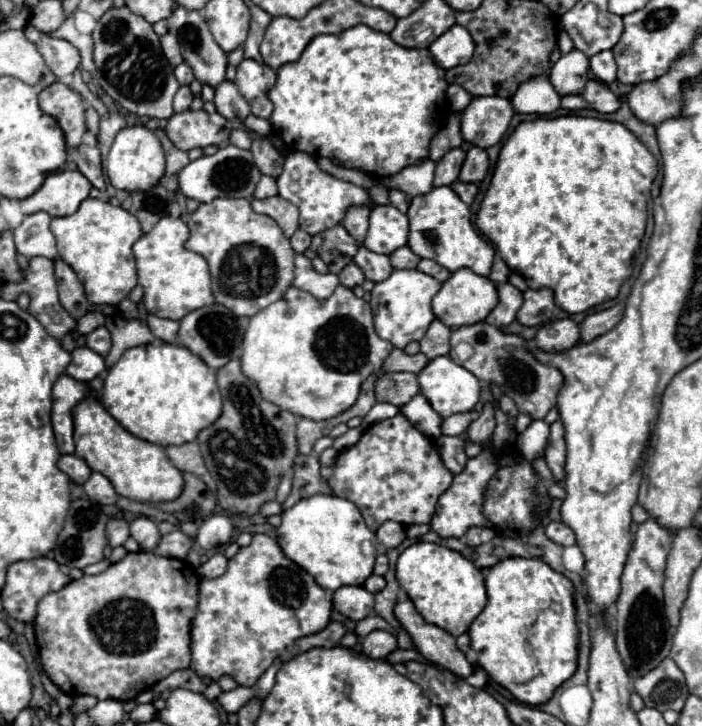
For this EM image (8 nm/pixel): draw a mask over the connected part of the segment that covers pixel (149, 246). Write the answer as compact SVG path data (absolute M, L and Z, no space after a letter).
M165 216L161 218L153 230L149 234L143 234L135 244L133 244L133 254L137 260L137 276L139 276L139 284L143 286L143 306L147 308L149 314L155 314L159 318L171 318L171 320L181 320L185 314L189 314L191 310L209 306L213 300L211 294L211 280L209 280L209 268L203 256L185 250L185 242L189 238L189 228L181 218L171 218Z

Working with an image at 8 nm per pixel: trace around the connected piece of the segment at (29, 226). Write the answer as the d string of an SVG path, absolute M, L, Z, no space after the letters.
M35 212L35 214L25 216L21 226L13 230L15 248L21 256L25 258L43 256L49 260L55 260L59 256L55 236L49 230L49 222L51 222L49 214Z

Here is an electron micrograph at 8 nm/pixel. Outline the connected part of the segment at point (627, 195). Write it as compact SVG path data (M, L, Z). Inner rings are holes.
M557 116L557 118L537 118L535 122L521 122L513 134L505 140L499 160L491 178L491 184L485 192L485 198L481 202L481 208L477 212L477 228L495 244L501 258L509 264L511 270L521 274L529 288L549 288L553 290L553 300L559 308L563 308L569 314L585 312L597 304L603 304L605 300L611 300L619 294L621 284L631 276L631 264L627 264L633 254L639 250L641 238L645 234L647 224L647 200L651 196L653 180L657 178L657 160L653 154L641 144L641 140L627 130L619 122L599 120L599 118L585 118L585 116Z

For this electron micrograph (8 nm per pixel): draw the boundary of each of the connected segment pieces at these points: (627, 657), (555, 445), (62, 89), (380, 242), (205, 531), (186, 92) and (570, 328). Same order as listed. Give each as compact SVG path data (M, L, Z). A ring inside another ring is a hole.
M655 518L639 524L635 542L629 550L621 576L621 592L617 598L617 652L627 668L629 678L641 678L669 656L671 628L663 612L663 572L667 554L673 544L673 532L661 526Z
M557 420L551 424L551 434L549 434L549 442L545 448L545 460L549 470L553 472L555 482L563 482L565 480L565 428L563 422Z
M55 82L39 94L39 106L43 112L51 114L59 122L69 146L81 144L81 136L87 128L85 106L77 92L73 92L69 86L61 82Z
M373 206L369 216L369 232L363 242L365 248L391 254L407 244L409 220L395 206Z
M213 514L201 524L195 542L199 544L199 548L211 550L227 544L231 540L231 534L233 534L231 518L227 514Z
M181 86L175 94L175 100L173 100L173 110L179 114L179 112L185 112L193 102L193 94L187 86Z
M565 318L545 324L535 334L535 348L545 352L563 352L579 342L579 326Z

